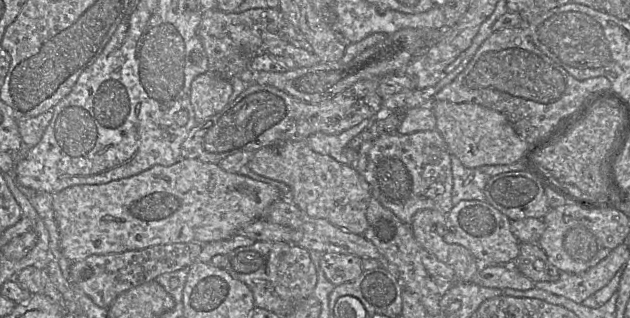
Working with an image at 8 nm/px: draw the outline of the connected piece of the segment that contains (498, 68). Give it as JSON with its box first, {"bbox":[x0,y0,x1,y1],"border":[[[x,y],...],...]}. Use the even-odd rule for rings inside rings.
{"bbox":[434,25,611,143],"border":[[[524,25],[493,32],[479,47],[471,62],[434,100],[476,103],[504,114],[518,135],[531,143],[547,134],[564,115],[574,111],[591,92],[611,88],[603,77],[577,80],[562,65],[540,51]]]}

